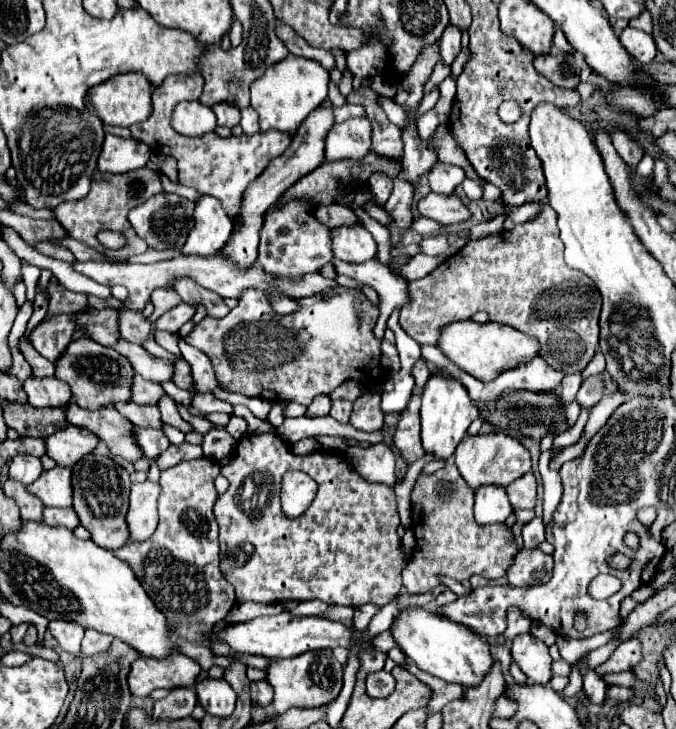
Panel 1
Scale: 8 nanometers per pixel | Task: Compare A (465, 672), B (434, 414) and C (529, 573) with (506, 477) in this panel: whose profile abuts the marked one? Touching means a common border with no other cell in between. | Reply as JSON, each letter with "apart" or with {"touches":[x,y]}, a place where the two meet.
{"A":"apart","B":{"touches":[456,446]},"C":"apart"}

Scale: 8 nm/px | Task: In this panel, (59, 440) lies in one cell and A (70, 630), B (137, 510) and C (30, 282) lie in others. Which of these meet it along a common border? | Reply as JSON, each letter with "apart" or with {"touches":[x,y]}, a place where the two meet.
{"A":"apart","B":"apart","C":"apart"}

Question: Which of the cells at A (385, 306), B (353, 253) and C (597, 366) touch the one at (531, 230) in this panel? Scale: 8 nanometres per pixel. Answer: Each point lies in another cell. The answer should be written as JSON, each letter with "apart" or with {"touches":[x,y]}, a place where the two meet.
{"A":{"touches":[409,295]},"B":"apart","C":{"touches":[590,361]}}

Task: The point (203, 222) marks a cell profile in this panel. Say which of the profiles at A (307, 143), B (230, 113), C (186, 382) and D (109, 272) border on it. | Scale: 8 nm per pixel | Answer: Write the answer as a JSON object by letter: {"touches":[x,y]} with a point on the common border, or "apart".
{"A":{"touches":[229,236]},"B":"apart","C":"apart","D":{"touches":[200,256]}}

